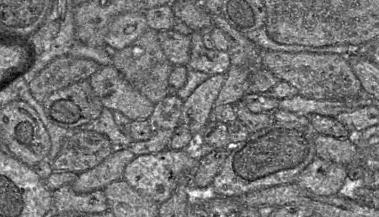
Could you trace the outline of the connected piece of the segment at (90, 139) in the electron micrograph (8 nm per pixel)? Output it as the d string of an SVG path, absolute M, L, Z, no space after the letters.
M92 130L78 131L64 140L60 152L52 161L53 170L82 173L101 163L112 152L112 144L105 135Z

